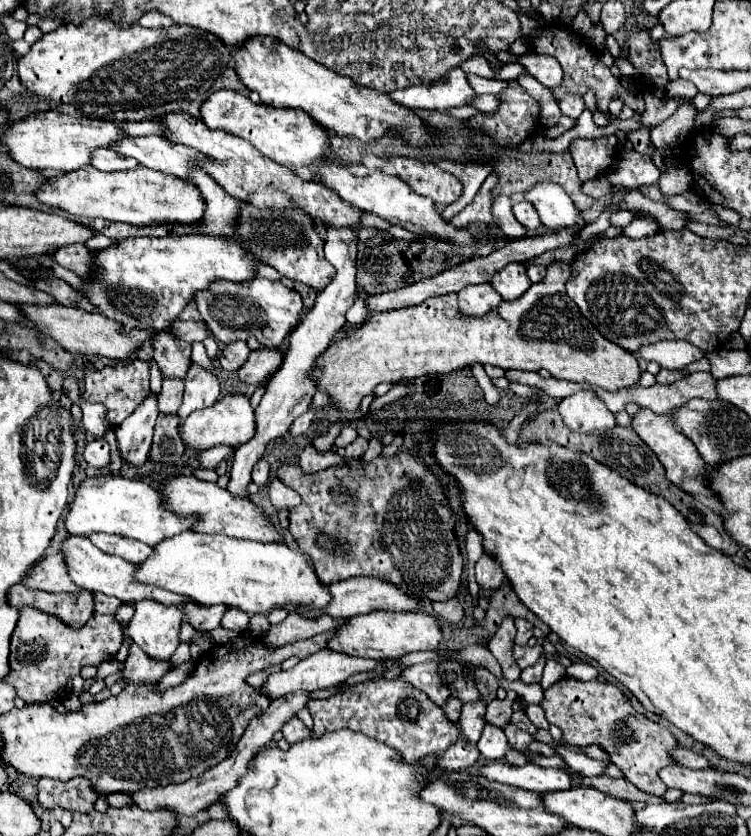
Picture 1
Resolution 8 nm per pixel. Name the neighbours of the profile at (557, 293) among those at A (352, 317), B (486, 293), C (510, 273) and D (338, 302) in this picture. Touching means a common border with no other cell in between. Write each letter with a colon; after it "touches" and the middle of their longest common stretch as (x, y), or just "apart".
A: touches (364, 320)
B: touches (473, 317)
C: touches (520, 296)
D: touches (315, 363)

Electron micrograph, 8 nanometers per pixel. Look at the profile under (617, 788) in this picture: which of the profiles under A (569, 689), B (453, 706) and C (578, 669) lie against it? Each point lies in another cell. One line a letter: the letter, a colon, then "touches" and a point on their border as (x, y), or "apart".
A: touches (639, 789)
B: apart
C: apart

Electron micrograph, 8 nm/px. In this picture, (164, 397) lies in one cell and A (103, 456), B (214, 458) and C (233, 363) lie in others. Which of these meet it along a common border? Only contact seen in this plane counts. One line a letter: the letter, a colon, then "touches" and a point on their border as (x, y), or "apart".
A: apart
B: apart
C: apart

